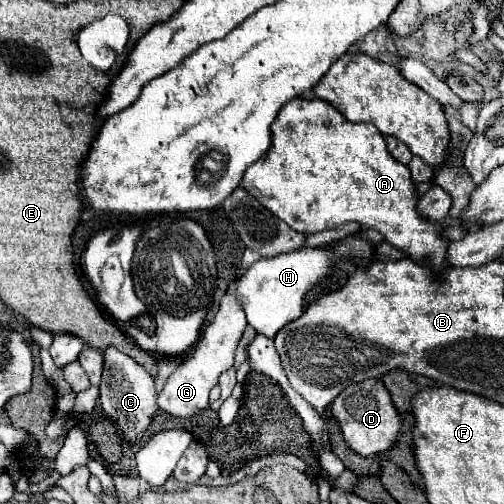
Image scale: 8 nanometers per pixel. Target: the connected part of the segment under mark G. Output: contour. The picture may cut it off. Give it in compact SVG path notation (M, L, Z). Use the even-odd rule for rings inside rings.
M226 293L222 297L220 309L212 323L204 327L200 339L192 347L192 351L186 355L186 359L180 363L180 367L168 377L164 389L158 393L158 409L166 411L174 417L192 417L194 413L208 407L208 393L218 383L218 375L234 365L234 355L238 349L238 341L242 339L242 331L246 327L246 317L242 307L238 307L238 301L234 293Z

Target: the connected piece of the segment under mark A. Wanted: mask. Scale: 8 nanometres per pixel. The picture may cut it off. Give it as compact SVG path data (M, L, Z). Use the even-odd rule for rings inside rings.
M296 97L280 109L272 135L274 139L270 149L260 161L250 165L242 177L242 187L270 213L286 221L286 225L302 235L314 235L354 221L366 229L376 229L386 243L402 249L408 259L426 265L434 277L440 277L446 269L450 269L450 265L446 265L446 245L450 245L450 241L442 235L444 225L418 213L420 195L414 181L410 181L410 169L390 157L386 141L378 129L374 129L374 125L350 123L346 117L342 117L342 113L322 99Z

